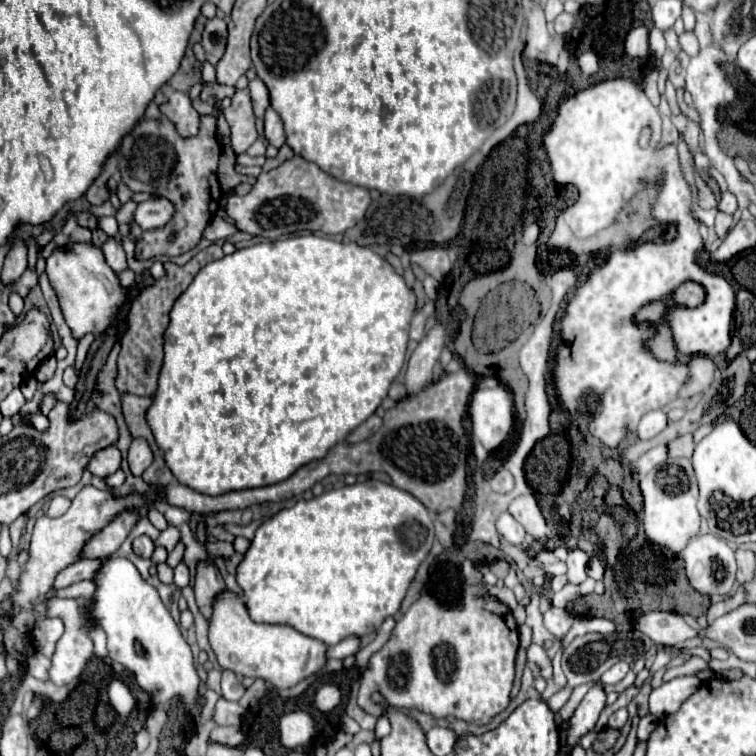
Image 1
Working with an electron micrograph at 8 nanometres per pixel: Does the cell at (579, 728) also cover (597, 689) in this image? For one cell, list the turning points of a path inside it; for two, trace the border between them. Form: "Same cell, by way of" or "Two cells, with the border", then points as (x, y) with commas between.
Same cell, by way of (585, 722)

